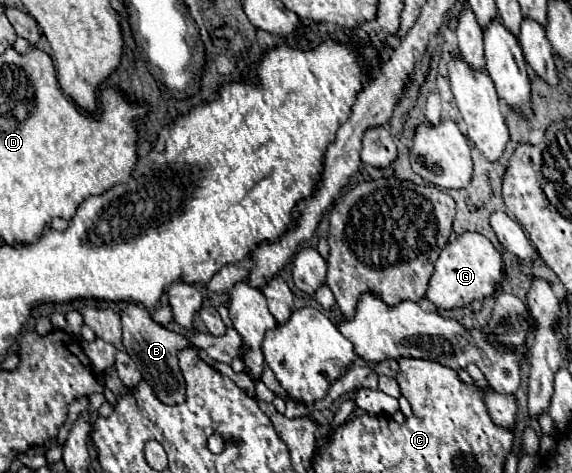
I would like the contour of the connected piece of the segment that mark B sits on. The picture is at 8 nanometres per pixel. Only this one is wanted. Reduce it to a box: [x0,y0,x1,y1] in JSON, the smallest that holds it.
[122,303,196,405]

